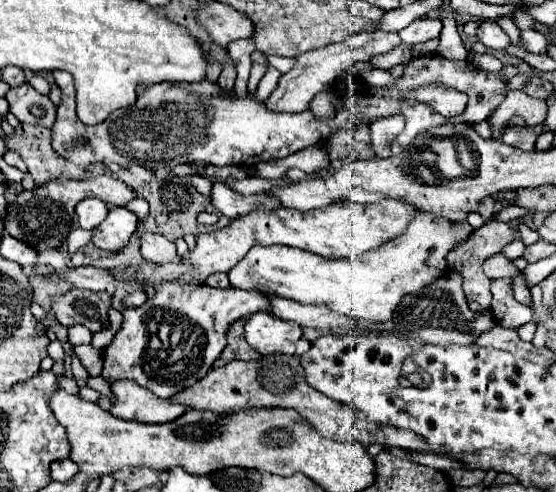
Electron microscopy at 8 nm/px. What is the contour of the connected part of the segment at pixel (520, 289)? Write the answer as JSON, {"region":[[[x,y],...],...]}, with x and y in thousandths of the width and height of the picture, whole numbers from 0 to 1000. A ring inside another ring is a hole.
{"region":[[[932,557],[932,561],[924,565],[924,602],[928,602],[939,618],[946,618],[946,622],[957,618],[953,589],[942,581],[942,565],[939,565],[939,557]]]}

